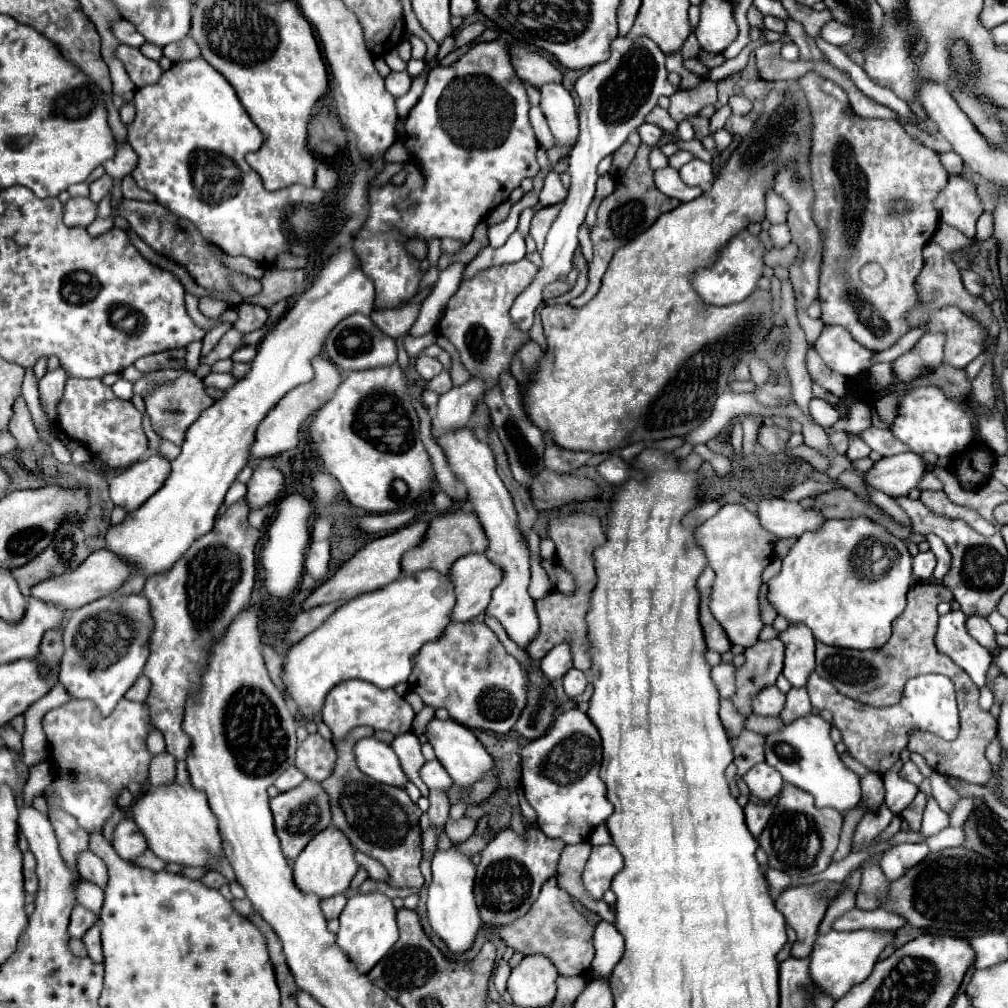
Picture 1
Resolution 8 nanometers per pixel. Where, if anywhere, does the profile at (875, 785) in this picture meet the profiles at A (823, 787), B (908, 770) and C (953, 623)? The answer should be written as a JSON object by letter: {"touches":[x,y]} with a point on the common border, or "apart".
{"A":{"touches":[861,789]},"B":"apart","C":"apart"}

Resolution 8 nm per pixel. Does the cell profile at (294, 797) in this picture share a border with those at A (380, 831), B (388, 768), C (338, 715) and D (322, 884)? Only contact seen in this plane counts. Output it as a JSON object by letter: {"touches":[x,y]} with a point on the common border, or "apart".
{"A":{"touches":[329,801]},"B":"apart","C":"apart","D":{"touches":[309,842]}}

